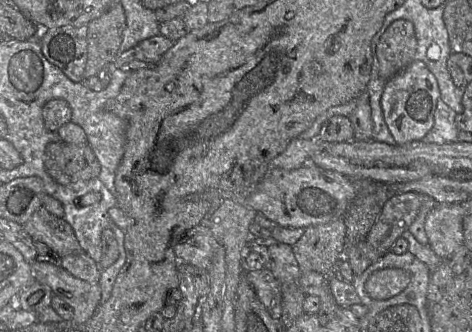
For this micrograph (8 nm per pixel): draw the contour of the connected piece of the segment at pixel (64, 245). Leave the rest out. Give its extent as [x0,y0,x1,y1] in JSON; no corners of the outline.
[23,206,84,259]

